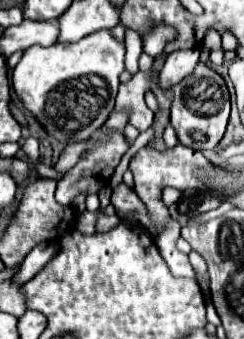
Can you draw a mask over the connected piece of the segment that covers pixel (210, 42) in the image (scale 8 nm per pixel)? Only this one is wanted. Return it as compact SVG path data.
M208 31L208 35L204 37L204 43L202 43L202 51L212 53L216 49L220 49L220 35L216 31Z

